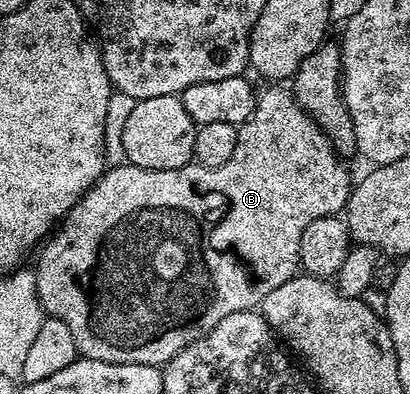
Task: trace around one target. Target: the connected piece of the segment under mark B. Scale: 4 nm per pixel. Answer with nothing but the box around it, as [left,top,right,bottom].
[34,85,354,367]

